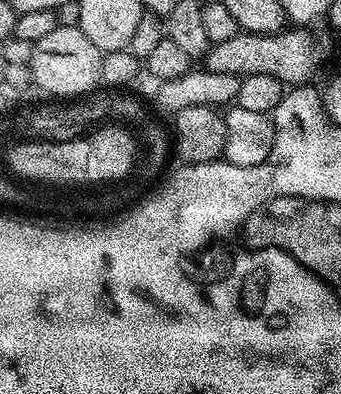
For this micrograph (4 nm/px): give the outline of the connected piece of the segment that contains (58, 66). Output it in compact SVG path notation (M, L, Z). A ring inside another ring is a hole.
M57 27L46 37L34 43L32 48L32 78L48 97L75 97L97 90L100 83L100 61L102 53L82 33L79 27Z

